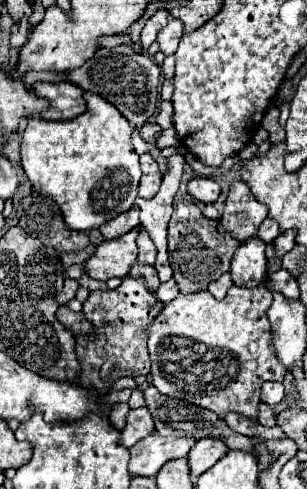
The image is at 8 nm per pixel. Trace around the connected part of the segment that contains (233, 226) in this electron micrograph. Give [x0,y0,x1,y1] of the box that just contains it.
[220,182,268,242]

